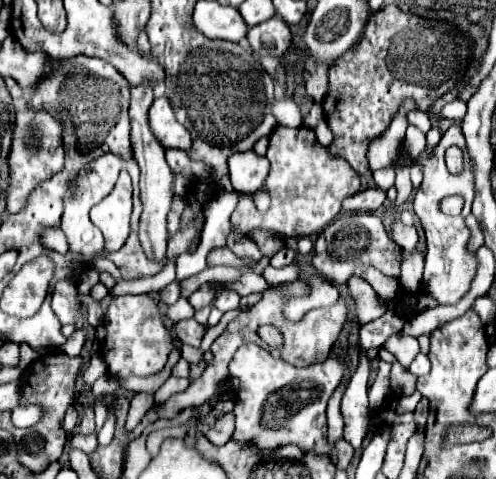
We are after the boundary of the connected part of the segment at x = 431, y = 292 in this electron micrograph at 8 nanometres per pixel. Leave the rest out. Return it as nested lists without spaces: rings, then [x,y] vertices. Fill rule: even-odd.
[[[451,125],[451,129],[445,131],[445,135],[441,137],[441,141],[437,143],[437,147],[433,147],[433,151],[423,151],[417,159],[417,165],[421,165],[423,171],[423,183],[417,189],[415,201],[413,201],[413,209],[425,229],[427,235],[427,253],[425,253],[425,271],[423,271],[423,289],[427,289],[425,293],[435,299],[439,305],[455,305],[469,289],[471,289],[471,281],[477,273],[479,267],[479,259],[473,251],[469,251],[469,227],[465,225],[465,217],[471,213],[471,203],[475,197],[475,185],[473,185],[473,157],[467,151],[465,145],[465,137],[461,133],[459,125]],[[457,145],[463,149],[465,153],[465,173],[463,175],[451,175],[445,167],[445,151]],[[449,195],[463,195],[465,197],[465,207],[461,211],[461,215],[457,217],[449,217],[441,211],[441,201]]]

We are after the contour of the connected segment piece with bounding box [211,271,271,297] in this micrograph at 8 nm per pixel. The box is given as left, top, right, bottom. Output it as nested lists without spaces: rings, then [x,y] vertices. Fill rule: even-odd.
[[[243,271],[241,277],[235,279],[235,281],[215,283],[211,287],[215,291],[215,297],[219,297],[223,291],[233,291],[233,293],[239,293],[239,295],[249,295],[249,293],[271,289],[271,285],[265,281],[265,277],[259,275],[259,273],[253,273],[253,271]]]

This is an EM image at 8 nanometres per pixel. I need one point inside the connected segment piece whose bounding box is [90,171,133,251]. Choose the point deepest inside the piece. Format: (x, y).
(112, 216)

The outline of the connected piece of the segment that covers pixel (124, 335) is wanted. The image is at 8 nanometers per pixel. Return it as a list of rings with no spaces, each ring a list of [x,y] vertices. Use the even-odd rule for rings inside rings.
[[[127,295],[111,299],[103,317],[105,341],[101,345],[101,357],[109,367],[109,375],[117,381],[127,377],[147,377],[163,369],[169,353],[175,349],[173,335],[163,323],[163,315],[157,303],[149,295]]]

